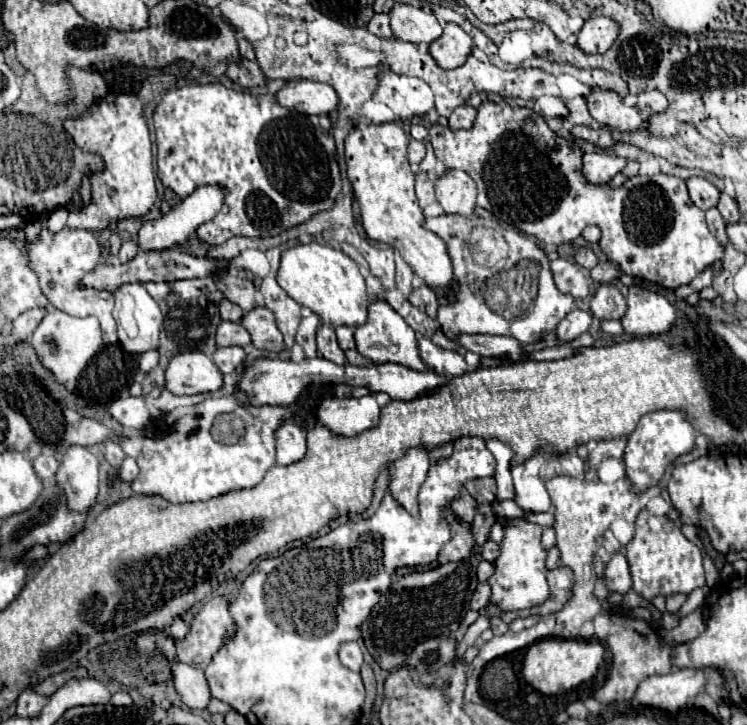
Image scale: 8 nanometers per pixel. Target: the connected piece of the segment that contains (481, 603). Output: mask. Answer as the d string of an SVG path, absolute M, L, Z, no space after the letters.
M479 582L475 592L473 592L473 598L471 598L471 608L473 610L481 610L489 602L491 602L491 586L487 582Z

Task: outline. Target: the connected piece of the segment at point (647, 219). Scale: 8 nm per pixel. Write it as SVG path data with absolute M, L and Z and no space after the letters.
M483 102L477 108L475 124L469 130L451 130L443 124L433 124L429 128L429 142L435 150L437 160L447 168L465 170L477 184L477 204L495 214L495 218L523 230L529 236L539 238L545 244L567 244L581 236L583 228L589 224L599 226L601 240L599 246L607 258L619 264L621 272L655 282L663 288L675 290L689 284L697 274L701 274L715 260L723 258L723 246L709 232L705 224L705 212L697 208L681 178L655 174L655 176L633 176L623 186L613 188L611 184L591 184L583 176L581 148L561 136L557 136L547 122L527 108L511 108L509 104Z

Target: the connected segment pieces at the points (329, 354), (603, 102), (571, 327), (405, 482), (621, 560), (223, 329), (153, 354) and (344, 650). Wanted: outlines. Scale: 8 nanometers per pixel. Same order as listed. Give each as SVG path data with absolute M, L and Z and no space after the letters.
M321 326L317 332L317 350L323 358L335 362L335 364L345 364L345 354L337 344L335 330L331 326Z
M593 88L585 98L591 116L603 124L617 130L639 130L643 126L643 118L637 108L623 104L623 98L615 90Z
M575 308L573 312L569 312L565 316L565 320L561 320L561 324L557 326L557 336L563 340L563 342L571 342L573 338L577 338L579 334L587 332L589 330L589 324L591 324L591 314L581 310L581 308Z
M423 444L407 448L401 458L391 464L393 480L391 494L413 514L417 516L417 492L429 472L429 452Z
M617 552L611 556L611 560L605 564L605 584L611 592L625 594L631 590L631 574L629 574L629 564L623 552Z
M219 322L217 326L217 346L247 346L251 344L249 332L243 328L241 322Z
M147 350L139 358L139 368L143 372L149 372L149 370L153 370L157 366L157 360L159 360L159 352L157 350Z
M345 642L339 648L339 658L343 662L343 666L347 666L353 672L359 672L363 666L363 652L359 648L357 642Z

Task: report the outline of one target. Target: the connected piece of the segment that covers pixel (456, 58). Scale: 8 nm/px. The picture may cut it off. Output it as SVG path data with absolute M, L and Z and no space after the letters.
M453 22L443 26L443 34L429 44L429 52L441 68L457 68L465 64L467 56L471 54L473 40Z

